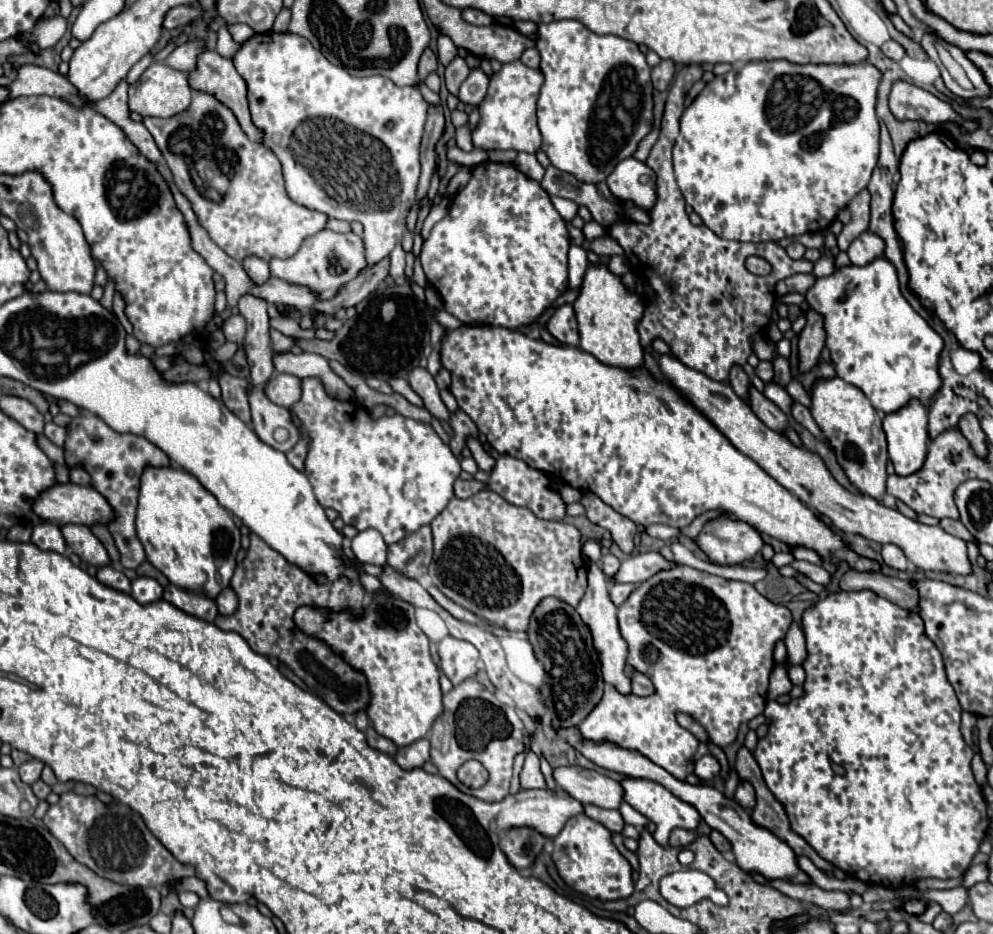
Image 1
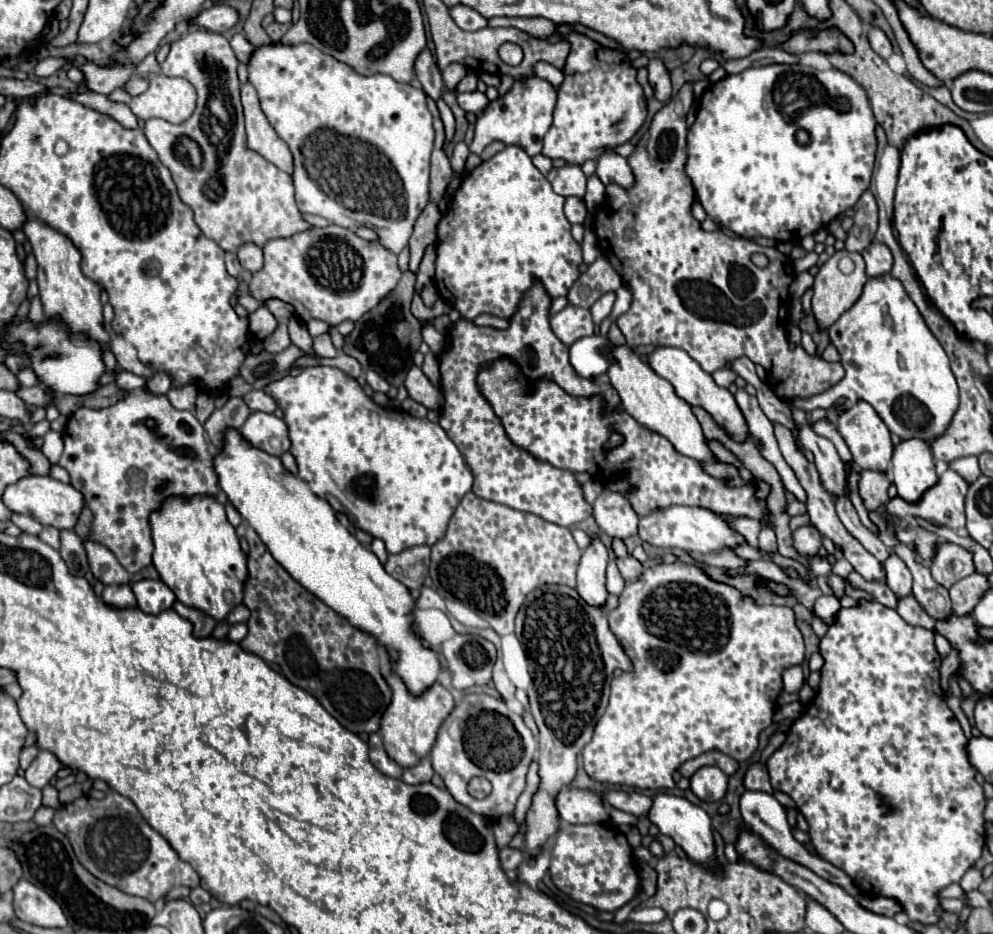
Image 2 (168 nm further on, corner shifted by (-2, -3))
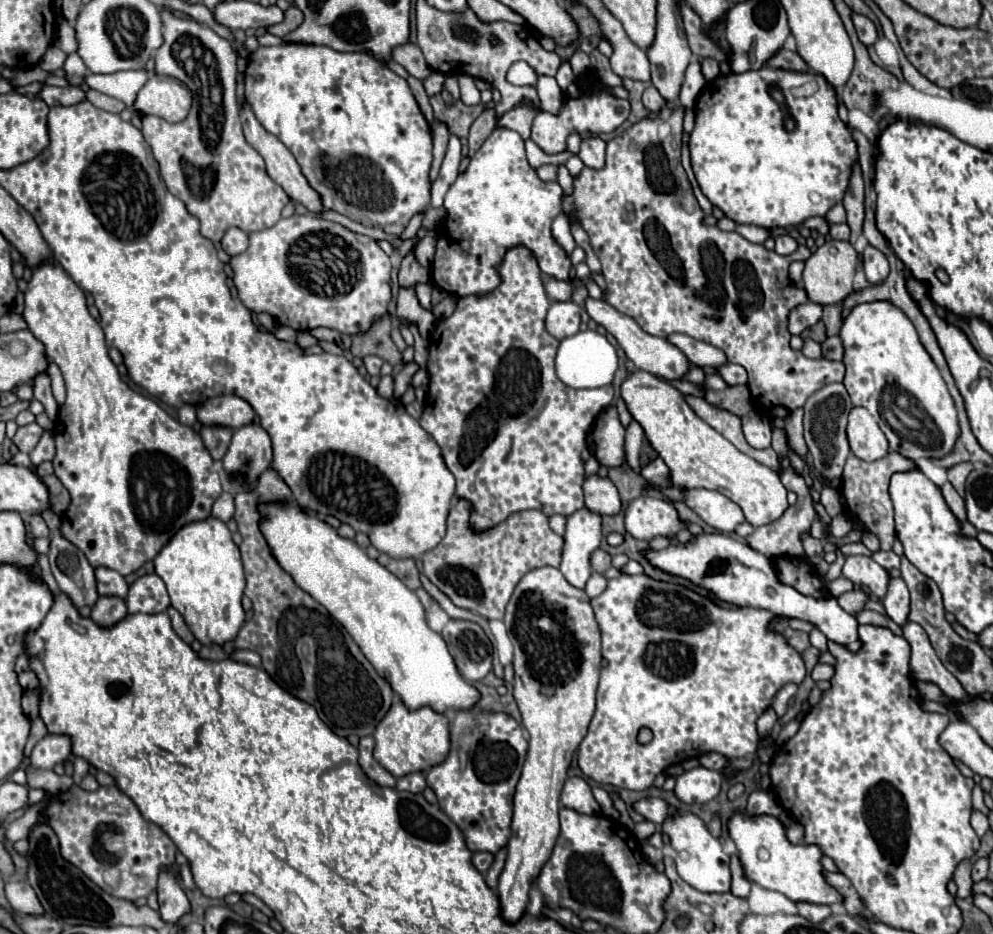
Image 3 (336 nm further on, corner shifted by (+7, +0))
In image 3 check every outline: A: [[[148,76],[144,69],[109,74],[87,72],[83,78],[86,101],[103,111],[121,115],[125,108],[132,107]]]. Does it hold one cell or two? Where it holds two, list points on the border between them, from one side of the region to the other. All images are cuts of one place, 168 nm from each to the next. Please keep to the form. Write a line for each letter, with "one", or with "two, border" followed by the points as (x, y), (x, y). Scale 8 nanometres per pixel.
A: two, border (85, 89), (90, 87), (118, 98), (126, 107)

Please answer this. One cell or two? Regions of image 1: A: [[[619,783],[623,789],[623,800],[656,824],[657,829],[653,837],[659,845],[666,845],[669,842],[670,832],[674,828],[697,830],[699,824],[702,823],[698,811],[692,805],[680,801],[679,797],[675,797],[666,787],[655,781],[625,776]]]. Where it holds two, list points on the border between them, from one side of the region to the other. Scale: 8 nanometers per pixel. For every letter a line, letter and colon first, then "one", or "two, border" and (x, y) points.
A: one

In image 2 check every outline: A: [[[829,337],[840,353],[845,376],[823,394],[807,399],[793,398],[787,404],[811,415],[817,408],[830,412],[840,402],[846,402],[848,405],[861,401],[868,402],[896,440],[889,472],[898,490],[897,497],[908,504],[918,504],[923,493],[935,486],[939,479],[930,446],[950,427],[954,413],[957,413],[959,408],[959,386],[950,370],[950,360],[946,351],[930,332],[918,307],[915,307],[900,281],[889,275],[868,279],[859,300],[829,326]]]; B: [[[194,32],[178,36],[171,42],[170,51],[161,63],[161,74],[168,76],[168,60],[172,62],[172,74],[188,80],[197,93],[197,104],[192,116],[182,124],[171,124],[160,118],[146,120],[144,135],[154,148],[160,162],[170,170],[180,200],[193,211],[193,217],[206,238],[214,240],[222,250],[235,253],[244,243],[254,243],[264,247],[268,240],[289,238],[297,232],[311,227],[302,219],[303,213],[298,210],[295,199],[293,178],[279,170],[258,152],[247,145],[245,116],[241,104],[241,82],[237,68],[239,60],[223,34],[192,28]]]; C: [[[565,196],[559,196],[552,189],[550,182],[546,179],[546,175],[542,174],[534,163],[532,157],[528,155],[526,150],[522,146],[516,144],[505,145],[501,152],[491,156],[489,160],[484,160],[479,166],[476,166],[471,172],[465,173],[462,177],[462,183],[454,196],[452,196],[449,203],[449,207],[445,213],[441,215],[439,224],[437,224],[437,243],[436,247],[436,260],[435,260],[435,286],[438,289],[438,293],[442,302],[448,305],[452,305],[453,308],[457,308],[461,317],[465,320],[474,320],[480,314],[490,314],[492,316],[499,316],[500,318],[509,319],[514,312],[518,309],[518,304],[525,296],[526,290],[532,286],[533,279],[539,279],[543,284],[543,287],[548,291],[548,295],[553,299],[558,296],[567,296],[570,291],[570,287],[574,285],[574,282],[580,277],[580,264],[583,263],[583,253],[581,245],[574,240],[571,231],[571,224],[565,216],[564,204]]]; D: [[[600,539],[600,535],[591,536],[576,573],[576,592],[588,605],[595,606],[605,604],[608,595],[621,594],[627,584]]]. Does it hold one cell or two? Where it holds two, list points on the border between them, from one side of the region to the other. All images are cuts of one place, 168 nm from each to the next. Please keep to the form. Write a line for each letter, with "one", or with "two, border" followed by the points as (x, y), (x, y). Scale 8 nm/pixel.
A: two, border (896, 441), (915, 437), (922, 439), (929, 446)
B: one
C: one
D: two, border (609, 559), (605, 569), (605, 589), (609, 594)

